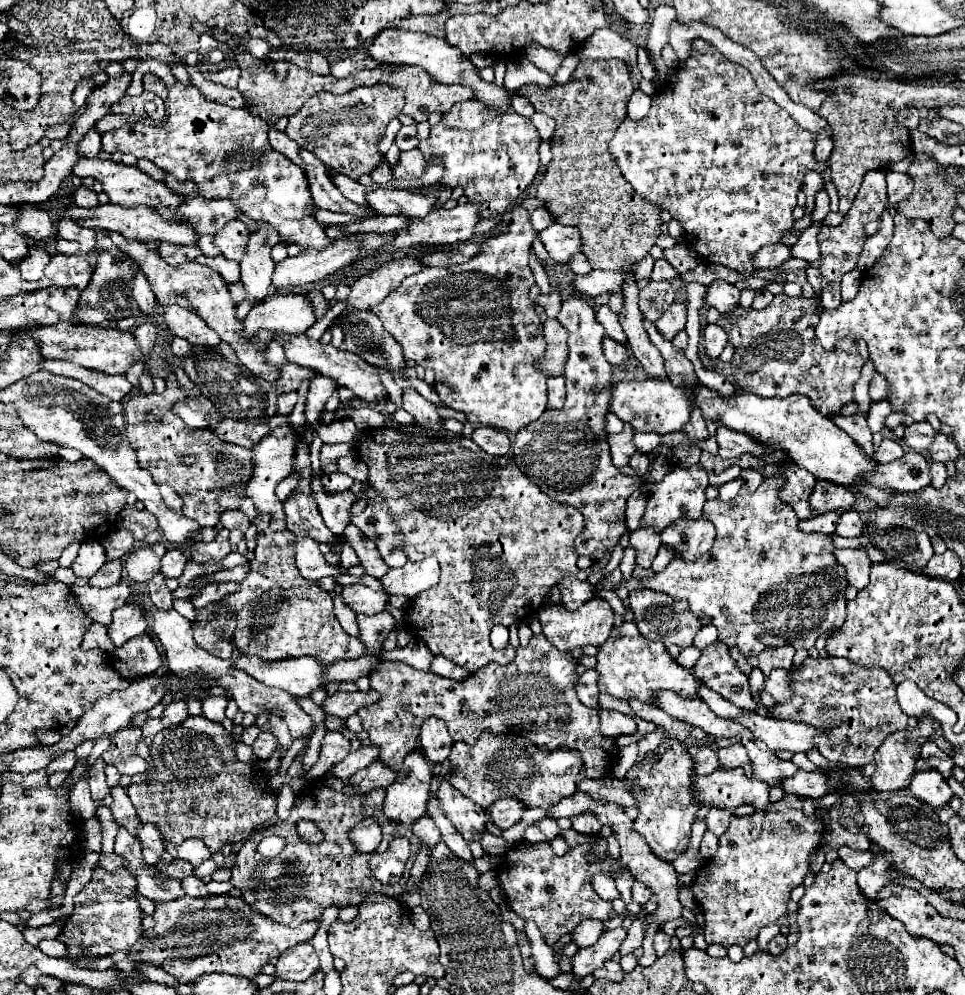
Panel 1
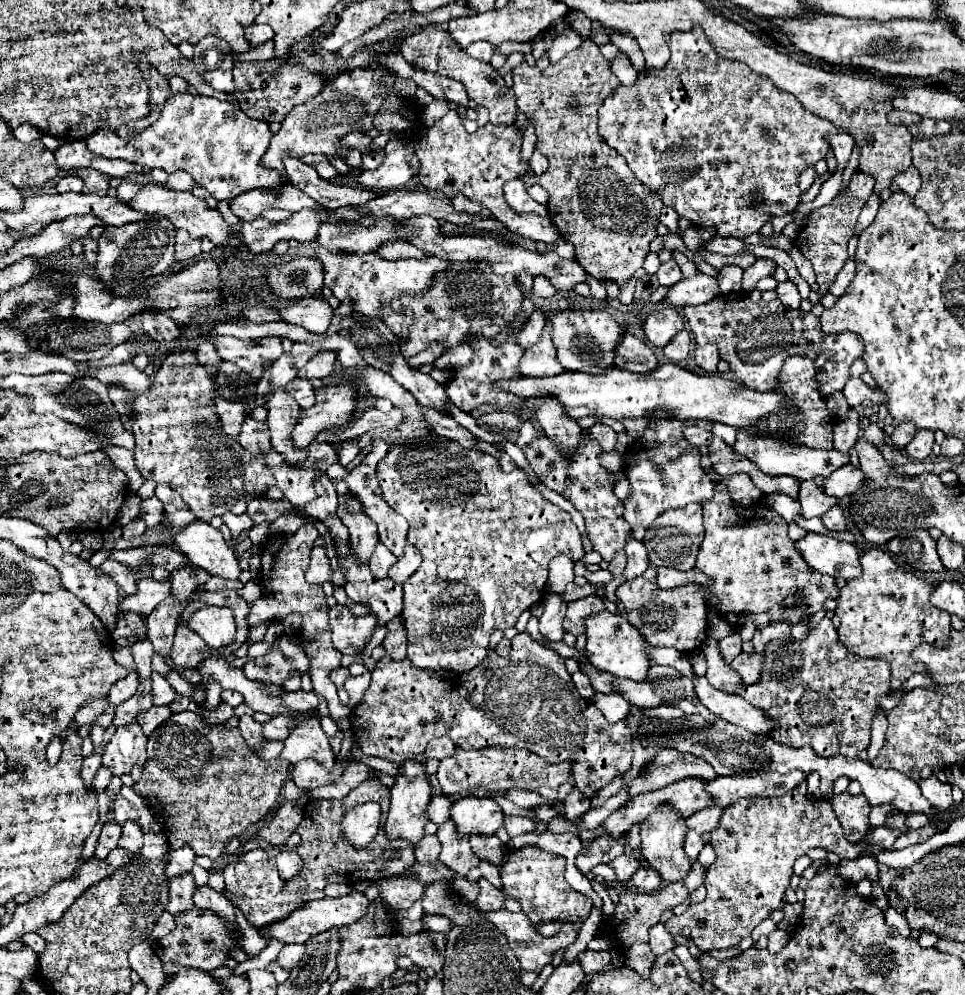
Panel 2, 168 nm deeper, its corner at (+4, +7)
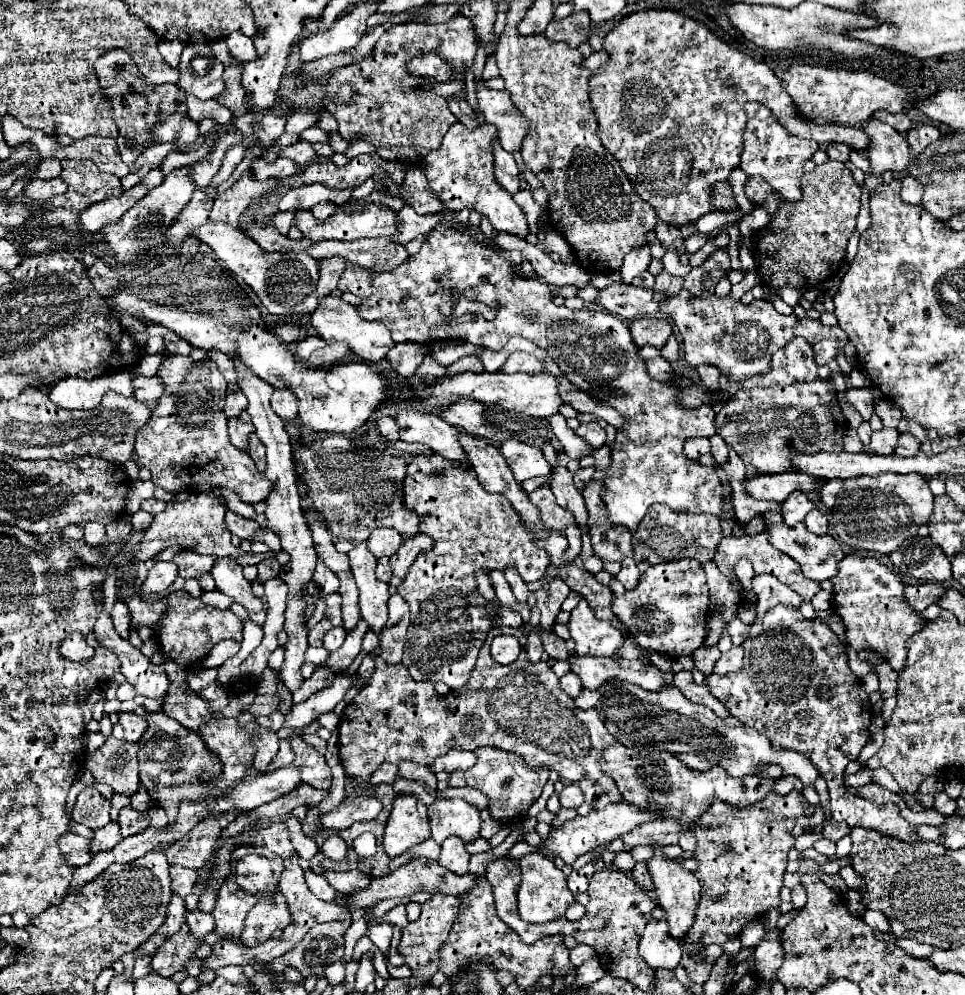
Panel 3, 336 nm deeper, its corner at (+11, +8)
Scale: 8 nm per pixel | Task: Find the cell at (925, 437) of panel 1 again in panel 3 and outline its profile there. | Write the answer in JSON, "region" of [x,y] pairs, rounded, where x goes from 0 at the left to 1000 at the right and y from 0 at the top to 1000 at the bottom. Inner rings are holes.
{"region":[[[912,431],[912,433],[906,433],[904,435],[904,443],[899,447],[899,453],[908,455],[908,457],[922,457],[928,451],[931,439],[933,439],[931,431]]]}

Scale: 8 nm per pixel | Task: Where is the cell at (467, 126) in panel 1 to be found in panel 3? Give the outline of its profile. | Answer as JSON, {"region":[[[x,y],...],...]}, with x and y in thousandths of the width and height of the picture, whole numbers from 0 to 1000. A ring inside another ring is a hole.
{"region":[[[479,124],[466,126],[464,134],[458,140],[456,150],[450,150],[439,160],[439,174],[444,180],[446,190],[458,202],[464,212],[477,212],[481,208],[493,210],[495,214],[504,216],[512,230],[524,232],[545,240],[549,236],[549,228],[545,216],[535,206],[528,194],[524,194],[512,177],[512,150],[510,142],[514,138],[512,126],[497,126],[495,130],[487,132]]]}

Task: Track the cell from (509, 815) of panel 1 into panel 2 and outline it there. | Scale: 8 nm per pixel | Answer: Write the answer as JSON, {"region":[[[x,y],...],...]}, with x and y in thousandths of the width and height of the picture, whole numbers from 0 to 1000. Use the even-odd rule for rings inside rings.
{"region":[[[478,802],[467,810],[474,842],[488,838],[513,838],[521,830],[521,814],[511,802]]]}

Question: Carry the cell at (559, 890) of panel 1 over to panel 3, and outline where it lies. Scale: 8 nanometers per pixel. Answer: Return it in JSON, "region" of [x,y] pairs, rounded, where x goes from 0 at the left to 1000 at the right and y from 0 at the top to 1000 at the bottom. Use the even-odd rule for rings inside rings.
{"region":[[[549,857],[537,863],[537,871],[541,875],[541,885],[537,891],[537,916],[539,922],[547,928],[564,928],[576,922],[582,922],[589,912],[597,908],[595,897],[587,891],[587,879],[572,867],[572,863]]]}

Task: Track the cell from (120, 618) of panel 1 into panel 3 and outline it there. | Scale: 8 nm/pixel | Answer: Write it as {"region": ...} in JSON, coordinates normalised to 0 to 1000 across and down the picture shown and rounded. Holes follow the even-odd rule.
{"region":[[[160,566],[160,570],[153,574],[153,580],[149,582],[145,594],[147,594],[147,598],[172,596],[182,580],[184,580],[184,572],[178,566]]]}

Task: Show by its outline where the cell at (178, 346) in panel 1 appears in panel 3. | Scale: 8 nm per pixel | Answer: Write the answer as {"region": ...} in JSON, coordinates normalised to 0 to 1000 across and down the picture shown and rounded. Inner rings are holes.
{"region":[[[218,353],[216,359],[224,365],[224,369],[228,371],[228,375],[232,377],[232,381],[242,387],[242,385],[245,385],[245,375],[242,375],[242,365],[240,365],[240,361],[236,361],[234,357],[224,355],[224,353]]]}

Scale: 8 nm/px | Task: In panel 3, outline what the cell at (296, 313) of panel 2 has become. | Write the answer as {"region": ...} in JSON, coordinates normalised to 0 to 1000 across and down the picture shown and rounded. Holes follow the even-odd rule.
{"region":[[[336,298],[332,303],[332,307],[327,309],[325,315],[321,315],[321,327],[327,331],[327,337],[336,343],[336,345],[348,345],[348,343],[356,343],[359,347],[363,347],[363,351],[379,363],[394,363],[400,359],[402,351],[408,347],[404,333],[396,327],[396,323],[377,323],[375,319],[371,319],[371,315],[367,313],[367,309],[359,303],[354,303],[352,298]]]}

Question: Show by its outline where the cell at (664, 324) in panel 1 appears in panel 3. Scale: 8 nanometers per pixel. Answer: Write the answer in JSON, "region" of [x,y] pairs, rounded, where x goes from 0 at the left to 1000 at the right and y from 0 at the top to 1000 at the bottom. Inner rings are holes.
{"region":[[[667,319],[659,321],[653,327],[657,345],[663,347],[678,347],[680,351],[686,351],[690,341],[696,337],[696,327],[688,319]]]}

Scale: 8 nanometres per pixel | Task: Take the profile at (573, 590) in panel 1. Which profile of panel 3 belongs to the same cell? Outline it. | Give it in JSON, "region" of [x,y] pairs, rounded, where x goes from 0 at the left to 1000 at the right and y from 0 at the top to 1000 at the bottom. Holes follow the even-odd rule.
{"region":[[[558,628],[558,630],[551,632],[549,638],[547,638],[547,650],[545,650],[545,656],[547,656],[547,662],[553,664],[553,666],[560,664],[560,658],[562,658],[562,654],[564,654],[564,652],[562,652],[562,642],[560,642],[564,634],[566,634],[566,632]]]}

